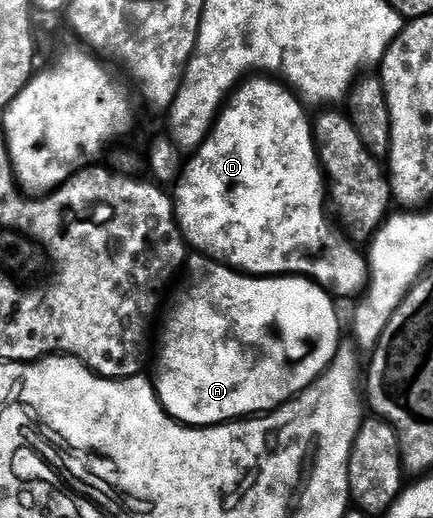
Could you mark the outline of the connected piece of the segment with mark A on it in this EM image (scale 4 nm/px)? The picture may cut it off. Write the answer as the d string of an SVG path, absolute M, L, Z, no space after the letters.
M194 254L188 260L188 273L186 289L178 296L174 309L167 311L166 325L160 328L160 347L156 352L156 364L158 360L158 376L156 375L156 387L160 402L166 408L166 413L182 424L188 424L191 428L213 428L215 424L228 424L243 418L250 418L257 414L269 414L275 408L282 407L311 384L318 381L327 368L334 363L340 355L338 348L342 344L342 320L338 317L338 308L335 297L327 292L321 284L304 276L248 276L244 272L231 268L230 265L215 260L205 254Z

